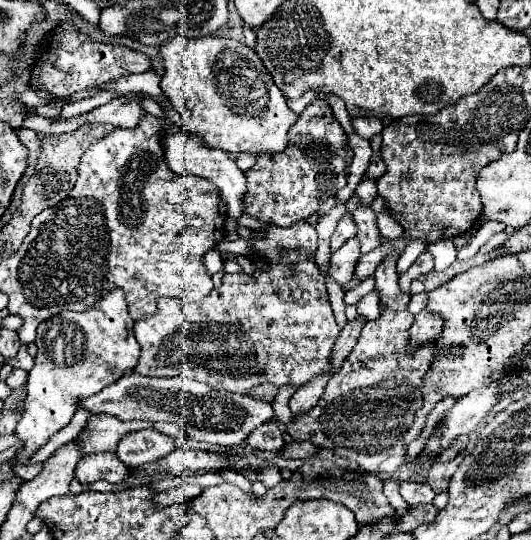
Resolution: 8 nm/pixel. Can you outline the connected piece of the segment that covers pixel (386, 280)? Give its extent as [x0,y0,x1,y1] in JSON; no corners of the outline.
[375,256,411,308]

